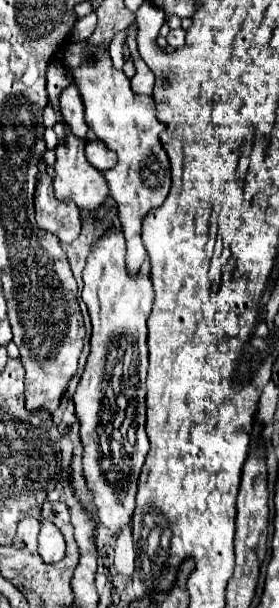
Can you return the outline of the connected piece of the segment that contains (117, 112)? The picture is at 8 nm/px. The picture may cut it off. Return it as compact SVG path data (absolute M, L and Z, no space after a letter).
M95 49L95 53L91 53L89 65L65 69L65 73L73 77L73 85L79 89L85 105L85 123L89 129L109 149L117 151L117 165L105 171L103 177L119 209L119 221L127 239L127 267L131 273L135 273L147 255L141 241L141 219L153 207L163 203L171 187L171 165L159 137L165 125L155 117L153 97L133 93L131 79L113 67L107 49Z

